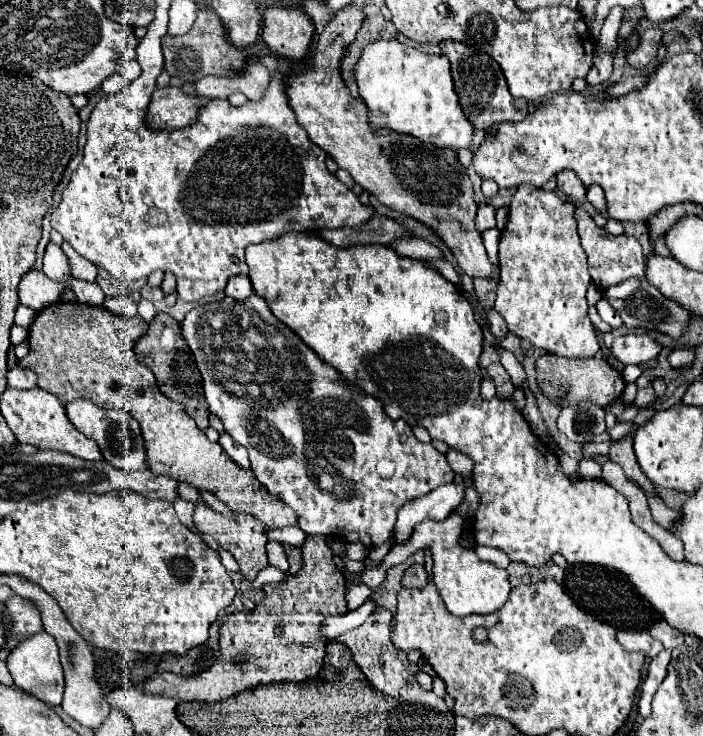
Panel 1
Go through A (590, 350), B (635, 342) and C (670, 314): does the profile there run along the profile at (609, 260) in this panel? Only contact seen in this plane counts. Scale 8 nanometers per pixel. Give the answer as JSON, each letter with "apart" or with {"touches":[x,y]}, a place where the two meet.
{"A":{"touches":[580,243]},"B":"apart","C":{"touches":[622,281]}}

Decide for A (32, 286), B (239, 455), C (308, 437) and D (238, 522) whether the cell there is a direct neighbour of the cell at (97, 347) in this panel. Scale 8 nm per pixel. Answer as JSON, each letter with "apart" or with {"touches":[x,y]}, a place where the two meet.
{"A":{"touches":[48,305]},"B":{"touches":[230,458]},"C":{"touches":[273,496]},"D":{"touches":[254,517]}}

